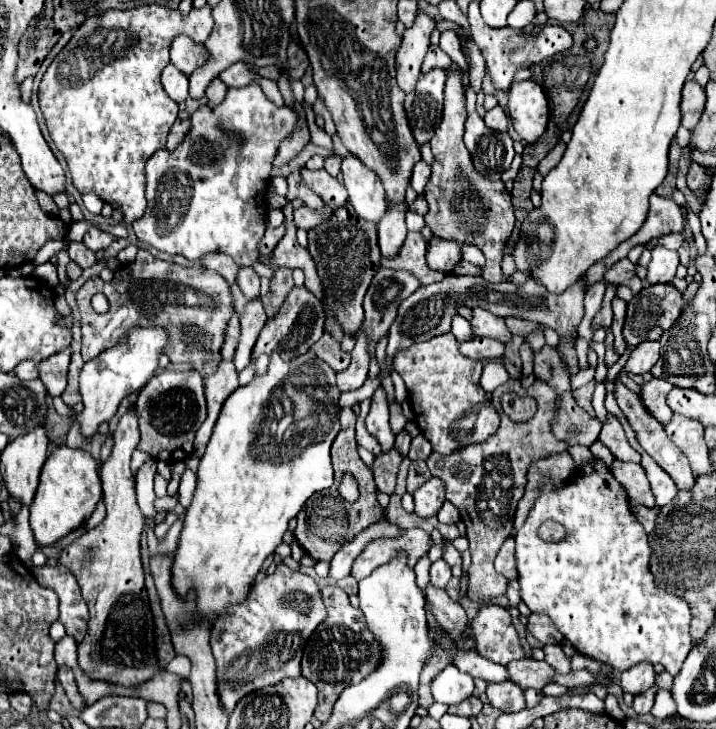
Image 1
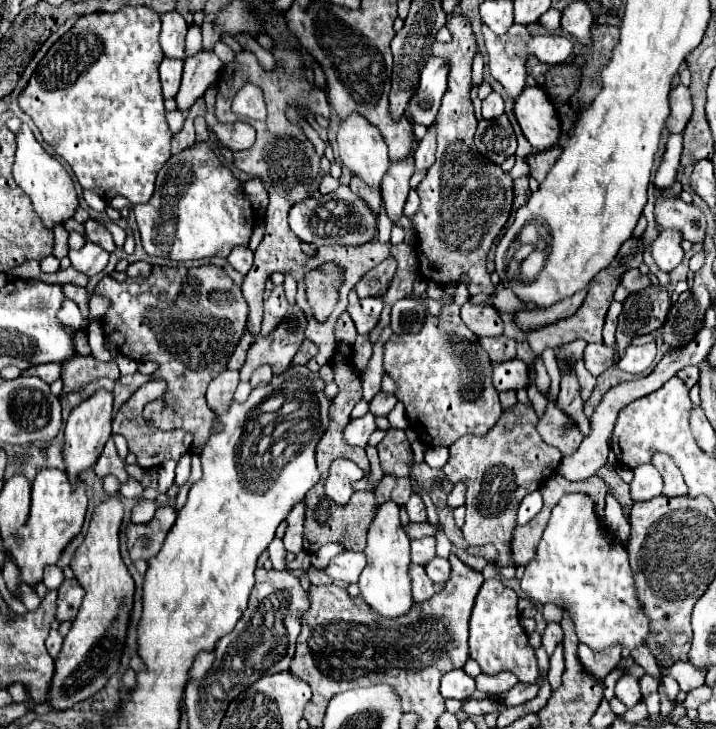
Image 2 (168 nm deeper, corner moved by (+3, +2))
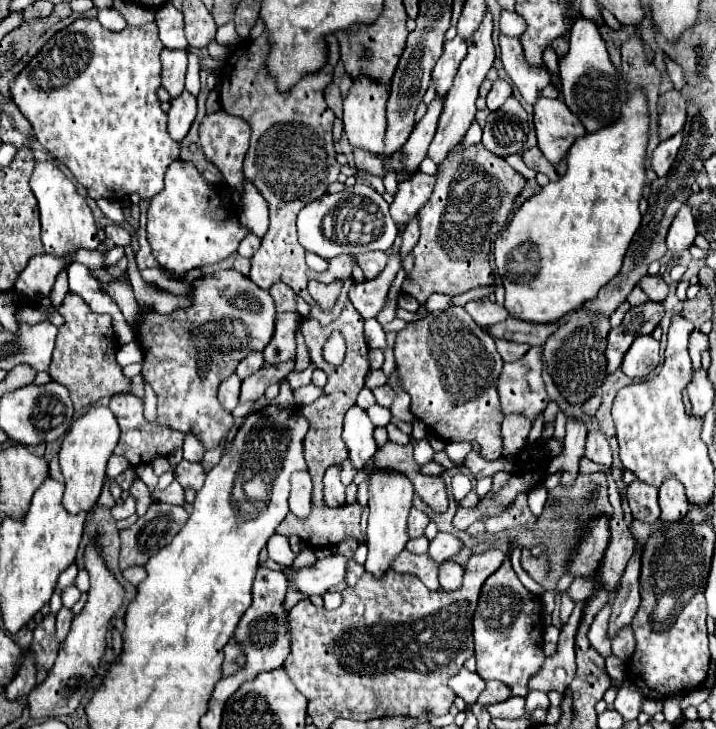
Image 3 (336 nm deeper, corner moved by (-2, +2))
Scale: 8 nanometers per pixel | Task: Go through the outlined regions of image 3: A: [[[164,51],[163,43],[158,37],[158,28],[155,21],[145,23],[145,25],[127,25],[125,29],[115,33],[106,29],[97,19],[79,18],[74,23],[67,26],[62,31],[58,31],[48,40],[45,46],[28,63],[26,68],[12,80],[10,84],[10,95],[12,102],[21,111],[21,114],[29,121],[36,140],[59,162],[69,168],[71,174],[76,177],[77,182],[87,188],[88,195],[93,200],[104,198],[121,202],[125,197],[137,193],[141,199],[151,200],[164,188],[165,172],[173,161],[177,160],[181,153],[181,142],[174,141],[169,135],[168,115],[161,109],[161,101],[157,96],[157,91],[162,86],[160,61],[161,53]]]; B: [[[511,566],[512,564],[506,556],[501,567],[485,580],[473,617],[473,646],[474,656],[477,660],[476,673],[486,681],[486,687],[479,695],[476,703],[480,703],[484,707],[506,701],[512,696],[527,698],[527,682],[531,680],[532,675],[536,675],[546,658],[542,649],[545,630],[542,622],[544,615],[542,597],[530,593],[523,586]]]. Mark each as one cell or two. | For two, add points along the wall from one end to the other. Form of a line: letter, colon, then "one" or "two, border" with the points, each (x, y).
A: one
B: two, border (486, 681), (488, 679), (496, 679), (504, 682), (510, 688), (512, 695)

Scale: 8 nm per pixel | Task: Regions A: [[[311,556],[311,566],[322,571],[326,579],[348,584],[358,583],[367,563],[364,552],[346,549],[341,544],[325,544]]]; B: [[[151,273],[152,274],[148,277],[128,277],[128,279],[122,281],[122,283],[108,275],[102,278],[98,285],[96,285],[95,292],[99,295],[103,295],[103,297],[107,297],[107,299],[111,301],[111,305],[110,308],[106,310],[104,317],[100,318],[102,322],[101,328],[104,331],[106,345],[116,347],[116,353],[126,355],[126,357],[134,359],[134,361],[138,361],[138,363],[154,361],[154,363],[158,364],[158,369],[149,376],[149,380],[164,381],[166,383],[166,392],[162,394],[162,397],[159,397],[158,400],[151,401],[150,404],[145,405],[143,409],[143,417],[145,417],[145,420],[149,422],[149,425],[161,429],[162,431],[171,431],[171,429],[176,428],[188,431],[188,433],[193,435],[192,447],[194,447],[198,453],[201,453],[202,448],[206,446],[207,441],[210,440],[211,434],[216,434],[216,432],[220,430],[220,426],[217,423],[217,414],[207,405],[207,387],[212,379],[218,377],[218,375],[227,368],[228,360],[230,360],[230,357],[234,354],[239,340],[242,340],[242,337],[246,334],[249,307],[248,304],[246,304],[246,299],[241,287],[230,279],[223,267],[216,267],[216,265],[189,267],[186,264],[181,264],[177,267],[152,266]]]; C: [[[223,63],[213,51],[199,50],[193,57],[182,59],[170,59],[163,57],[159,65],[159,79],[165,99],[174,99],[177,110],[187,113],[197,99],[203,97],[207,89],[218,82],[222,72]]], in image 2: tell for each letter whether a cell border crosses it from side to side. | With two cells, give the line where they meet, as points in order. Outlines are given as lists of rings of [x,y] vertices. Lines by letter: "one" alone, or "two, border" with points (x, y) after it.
A: two, border (344, 549), (332, 559), (322, 571)
B: one
C: two, border (184, 60), (180, 83), (173, 96), (174, 98)

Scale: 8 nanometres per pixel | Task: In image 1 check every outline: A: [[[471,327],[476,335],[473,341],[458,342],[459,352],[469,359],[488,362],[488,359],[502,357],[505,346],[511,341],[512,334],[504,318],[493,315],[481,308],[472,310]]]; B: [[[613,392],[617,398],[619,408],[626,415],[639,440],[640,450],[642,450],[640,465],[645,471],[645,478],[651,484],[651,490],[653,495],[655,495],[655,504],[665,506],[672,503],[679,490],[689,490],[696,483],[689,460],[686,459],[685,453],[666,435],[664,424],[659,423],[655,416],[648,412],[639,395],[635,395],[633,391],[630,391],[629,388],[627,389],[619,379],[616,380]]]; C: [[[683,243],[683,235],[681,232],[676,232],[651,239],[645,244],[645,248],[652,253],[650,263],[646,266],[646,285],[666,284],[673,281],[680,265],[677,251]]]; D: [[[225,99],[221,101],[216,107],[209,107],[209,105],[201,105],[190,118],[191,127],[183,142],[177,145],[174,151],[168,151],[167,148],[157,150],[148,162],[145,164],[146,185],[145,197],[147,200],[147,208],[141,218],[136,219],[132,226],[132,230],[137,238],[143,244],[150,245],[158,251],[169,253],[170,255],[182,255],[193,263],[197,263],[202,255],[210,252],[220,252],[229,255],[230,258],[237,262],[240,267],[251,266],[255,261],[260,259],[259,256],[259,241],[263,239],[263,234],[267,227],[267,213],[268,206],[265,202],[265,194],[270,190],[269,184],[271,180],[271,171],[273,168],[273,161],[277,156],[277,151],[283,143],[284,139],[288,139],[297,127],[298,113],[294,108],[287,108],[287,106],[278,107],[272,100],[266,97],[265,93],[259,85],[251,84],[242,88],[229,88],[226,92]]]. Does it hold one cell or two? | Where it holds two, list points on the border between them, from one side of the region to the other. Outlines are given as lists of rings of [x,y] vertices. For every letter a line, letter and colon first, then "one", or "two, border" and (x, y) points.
A: two, border (476, 336), (495, 338), (504, 344)
B: two, border (642, 453), (645, 452), (680, 489)
C: two, border (651, 251), (656, 245), (662, 245), (676, 251)
D: one

